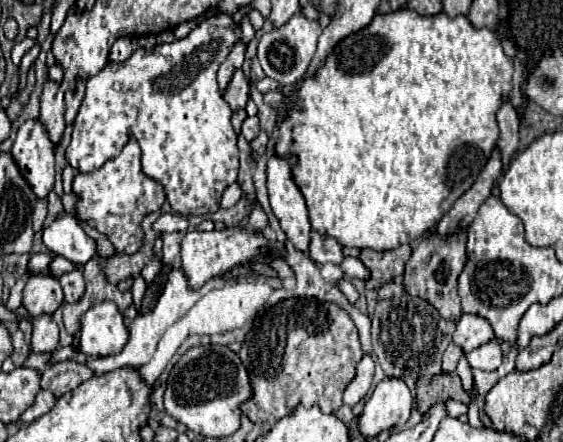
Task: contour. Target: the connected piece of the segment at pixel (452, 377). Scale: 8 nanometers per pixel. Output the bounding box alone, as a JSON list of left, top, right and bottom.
[415,372,469,414]

